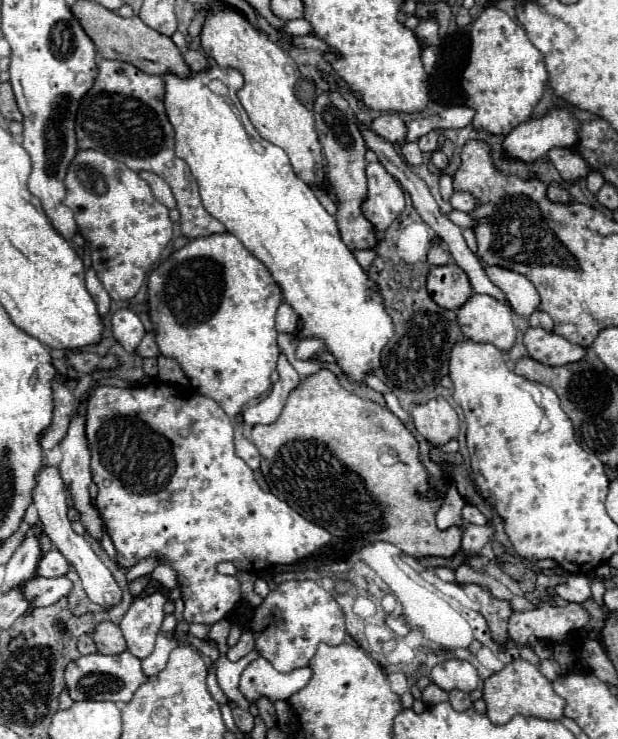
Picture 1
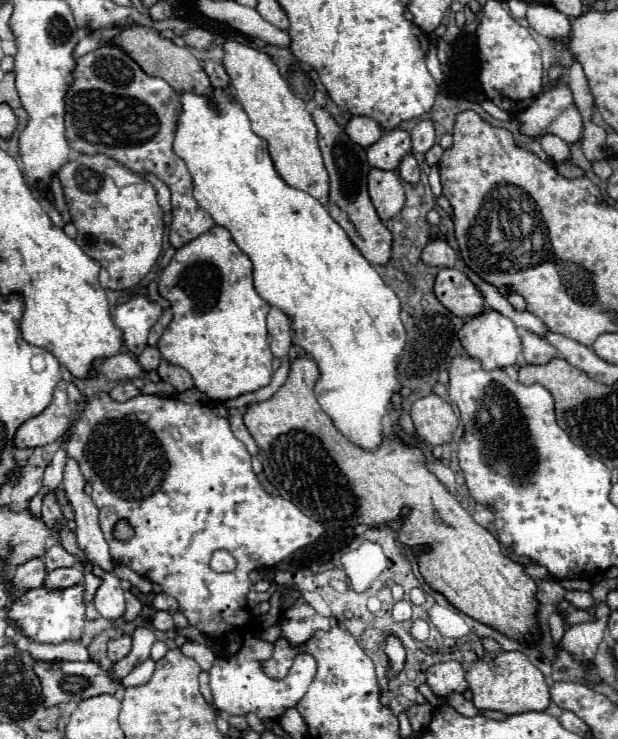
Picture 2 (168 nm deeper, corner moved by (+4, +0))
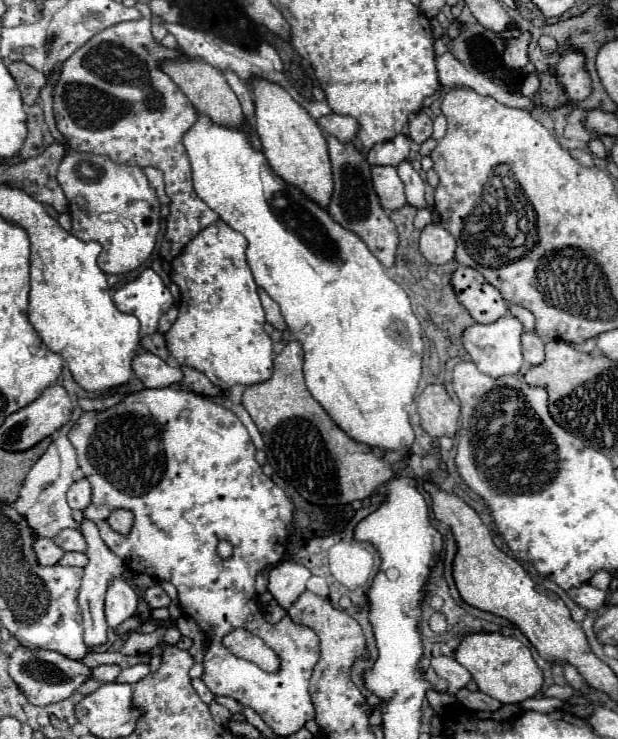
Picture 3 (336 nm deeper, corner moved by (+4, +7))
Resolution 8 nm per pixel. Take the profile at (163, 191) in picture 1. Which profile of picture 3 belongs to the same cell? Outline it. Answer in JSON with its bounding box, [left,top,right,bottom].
[143,166,169,204]

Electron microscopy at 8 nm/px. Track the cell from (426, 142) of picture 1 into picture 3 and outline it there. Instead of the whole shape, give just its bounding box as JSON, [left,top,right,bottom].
[409,112,433,144]

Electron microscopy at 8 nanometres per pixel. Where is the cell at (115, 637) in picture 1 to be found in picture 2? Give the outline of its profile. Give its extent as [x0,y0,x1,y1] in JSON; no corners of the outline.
[107,635,131,663]

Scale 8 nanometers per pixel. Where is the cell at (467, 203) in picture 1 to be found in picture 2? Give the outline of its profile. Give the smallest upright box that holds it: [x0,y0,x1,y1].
[429,165,443,197]

